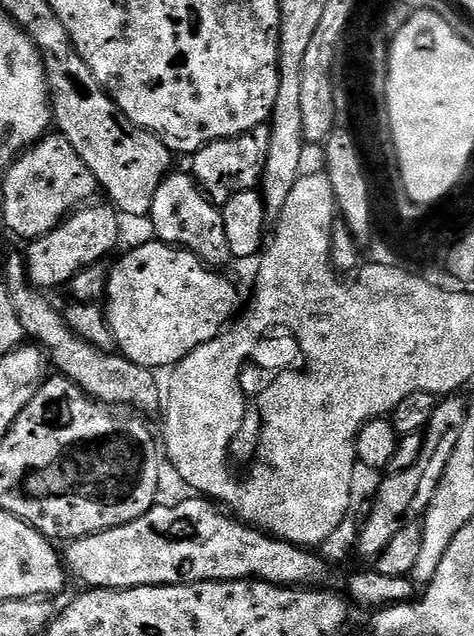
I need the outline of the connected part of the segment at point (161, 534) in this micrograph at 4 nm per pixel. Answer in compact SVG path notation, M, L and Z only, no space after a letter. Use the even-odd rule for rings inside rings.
M188 496L185 502L176 502L173 506L163 506L157 504L153 506L150 512L146 512L142 516L138 516L138 520L134 520L130 524L122 524L118 528L110 528L103 530L97 534L90 536L82 536L75 538L74 541L65 545L62 560L65 569L73 579L76 578L88 588L98 590L129 590L130 588L138 588L139 586L184 586L187 582L237 582L238 580L255 580L258 582L269 582L275 586L287 586L289 588L320 588L325 585L324 582L331 576L333 567L329 565L319 553L313 552L311 549L295 546L293 542L284 542L281 538L274 538L271 534L264 533L254 526L247 525L235 517L229 516L215 501L209 500L203 496Z

